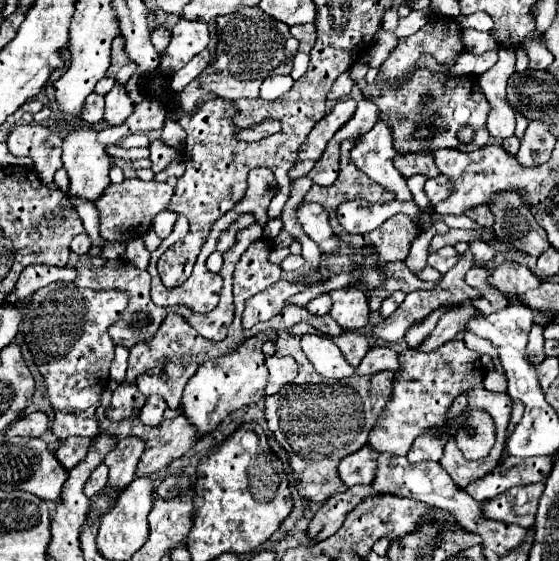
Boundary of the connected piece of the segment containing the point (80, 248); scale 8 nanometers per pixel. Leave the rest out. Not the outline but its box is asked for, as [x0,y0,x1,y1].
[72,232,92,254]

